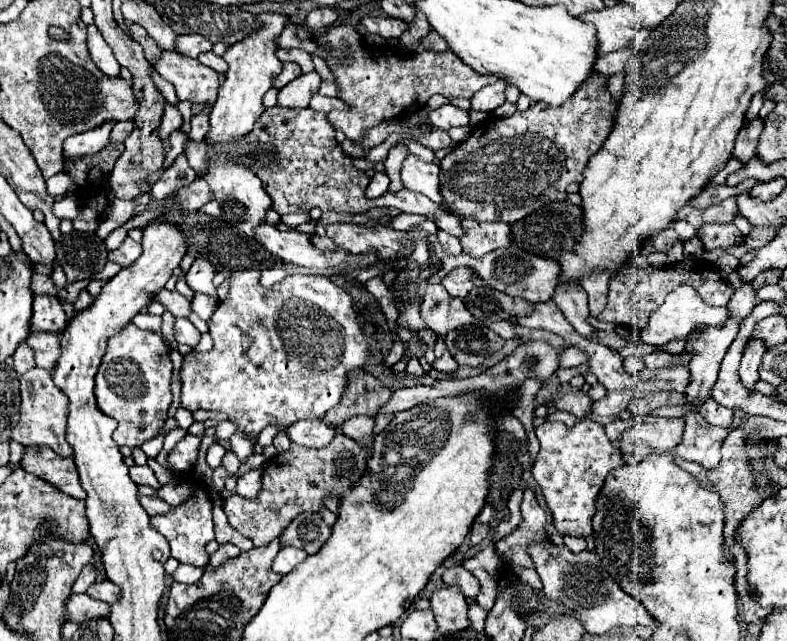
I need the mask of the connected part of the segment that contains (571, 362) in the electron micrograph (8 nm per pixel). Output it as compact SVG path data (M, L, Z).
M567 346L565 352L561 354L561 366L573 368L573 366L581 366L581 364L587 364L587 354L575 346Z

